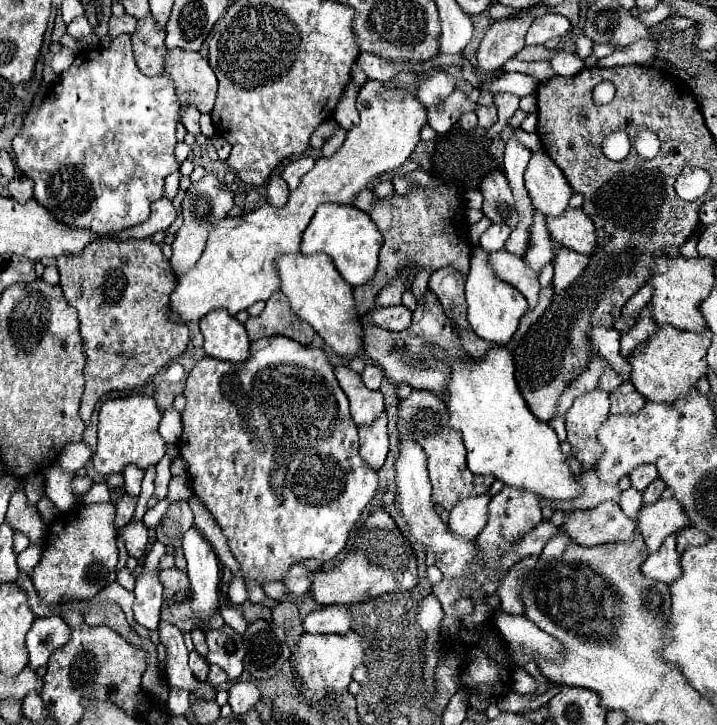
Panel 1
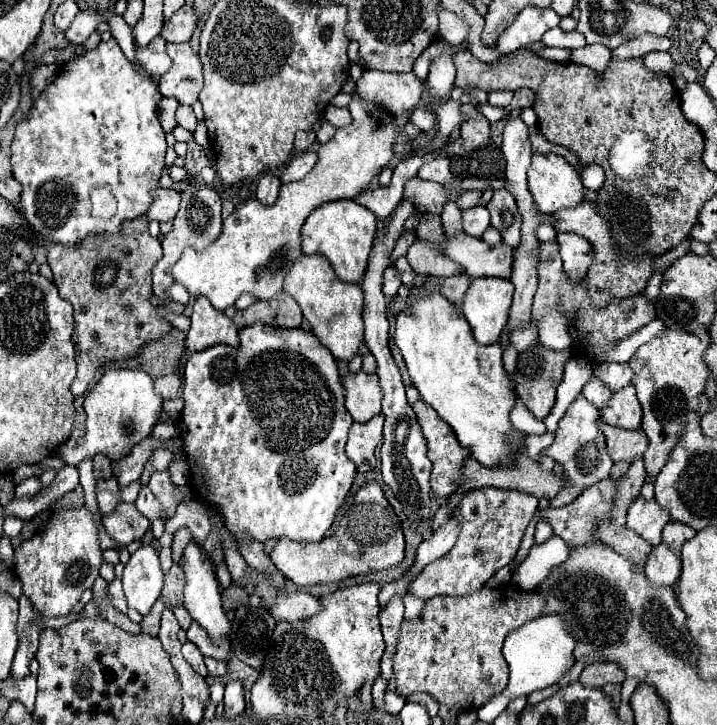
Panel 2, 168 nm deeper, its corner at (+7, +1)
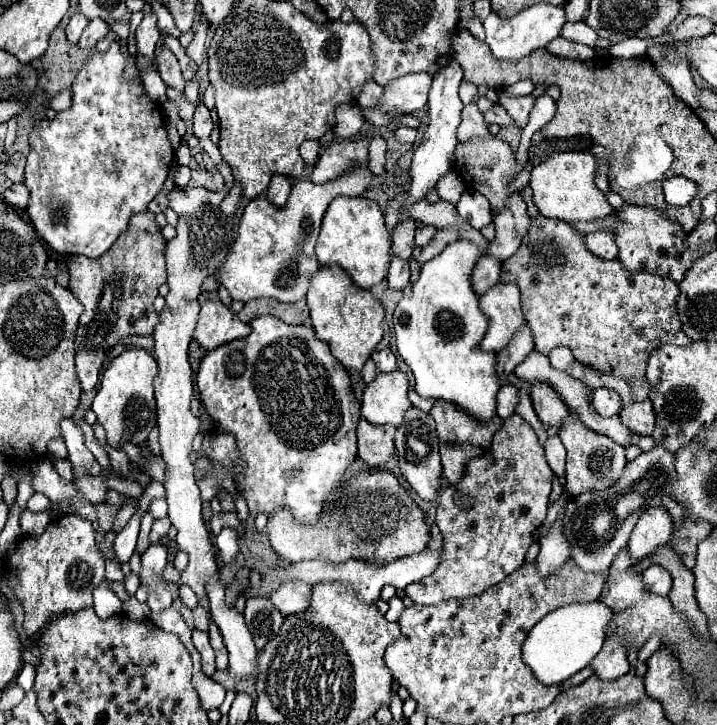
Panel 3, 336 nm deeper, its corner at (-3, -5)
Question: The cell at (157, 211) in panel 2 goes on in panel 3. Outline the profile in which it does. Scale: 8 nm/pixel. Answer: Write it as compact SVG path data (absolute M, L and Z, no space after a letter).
M195 187L195 189L173 189L169 193L169 207L177 213L177 215L189 215L193 211L197 211L199 207L209 203L209 191L203 187Z

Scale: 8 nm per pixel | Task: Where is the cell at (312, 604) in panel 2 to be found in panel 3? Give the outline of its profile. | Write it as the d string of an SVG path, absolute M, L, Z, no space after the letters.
M287 581L271 593L271 601L275 603L275 607L279 607L283 615L305 611L309 599L311 599L311 585L303 581Z

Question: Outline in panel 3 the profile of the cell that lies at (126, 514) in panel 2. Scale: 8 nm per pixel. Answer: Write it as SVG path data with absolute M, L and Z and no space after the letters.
M97 503L97 505L93 505L93 507L95 507L95 511L97 511L97 527L99 527L103 533L111 531L111 529L113 529L113 515L117 513L119 507L107 505L107 503Z

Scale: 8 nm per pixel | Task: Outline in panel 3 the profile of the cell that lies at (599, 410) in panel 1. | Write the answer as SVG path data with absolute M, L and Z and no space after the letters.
M569 415L559 429L559 437L567 449L567 465L565 465L565 489L571 497L577 497L585 491L603 491L609 489L623 473L623 467L627 463L625 449L619 443L613 443L607 435L595 433L587 429L577 415Z

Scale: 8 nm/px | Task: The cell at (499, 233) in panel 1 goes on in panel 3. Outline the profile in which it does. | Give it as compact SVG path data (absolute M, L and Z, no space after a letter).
M465 191L455 207L457 207L457 213L465 221L469 221L469 225L475 229L481 229L493 221L493 215L489 211L491 209L489 201L479 191Z

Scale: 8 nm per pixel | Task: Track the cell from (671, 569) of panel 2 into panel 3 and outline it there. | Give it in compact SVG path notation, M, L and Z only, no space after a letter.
M649 565L643 571L643 581L649 587L649 591L653 591L657 595L663 595L663 597L671 591L671 585L673 585L673 579L671 579L669 571L663 569L661 565Z

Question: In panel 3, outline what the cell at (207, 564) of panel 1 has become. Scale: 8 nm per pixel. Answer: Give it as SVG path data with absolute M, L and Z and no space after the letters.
M207 583L207 595L211 603L211 617L221 629L225 647L229 651L229 675L235 679L255 677L257 649L253 645L253 635L247 629L243 615L225 605L225 589L221 583Z

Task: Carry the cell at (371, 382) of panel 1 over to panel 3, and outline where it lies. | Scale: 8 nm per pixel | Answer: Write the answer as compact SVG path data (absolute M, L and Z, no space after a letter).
M381 349L381 351L375 351L371 355L371 359L375 361L377 369L379 371L395 371L397 369L397 359L395 359L395 353L391 349Z

